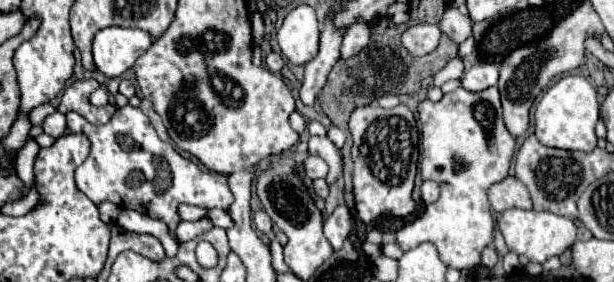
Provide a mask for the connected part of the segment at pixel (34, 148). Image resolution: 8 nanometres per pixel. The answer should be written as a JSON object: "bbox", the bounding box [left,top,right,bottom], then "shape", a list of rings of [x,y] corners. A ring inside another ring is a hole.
{"bbox":[17,140,39,194],"shape":[[[35,140],[25,142],[25,146],[21,146],[19,152],[17,152],[17,174],[19,174],[19,178],[25,184],[23,194],[27,194],[29,188],[31,188],[31,182],[33,182],[33,162],[37,158],[37,152],[39,152],[39,144]]]}

